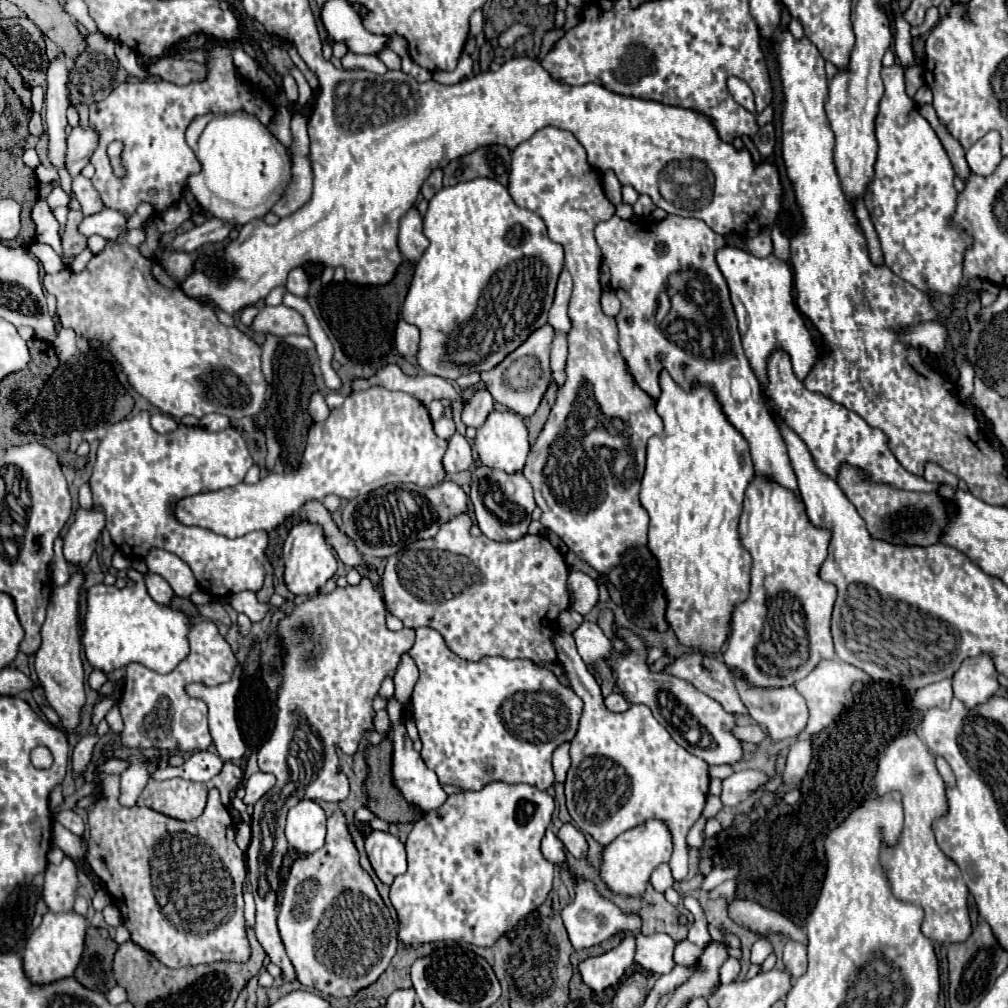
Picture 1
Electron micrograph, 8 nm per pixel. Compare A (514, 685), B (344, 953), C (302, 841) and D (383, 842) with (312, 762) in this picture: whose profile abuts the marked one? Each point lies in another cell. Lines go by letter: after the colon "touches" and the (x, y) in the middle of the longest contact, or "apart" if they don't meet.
A: touches (414, 641)
B: touches (280, 936)
C: touches (286, 817)
D: apart

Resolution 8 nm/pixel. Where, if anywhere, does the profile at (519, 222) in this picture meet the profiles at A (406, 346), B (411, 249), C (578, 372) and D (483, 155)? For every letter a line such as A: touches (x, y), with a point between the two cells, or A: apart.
A: touches (418, 334)
B: touches (427, 240)
C: touches (541, 220)
D: touches (476, 178)

